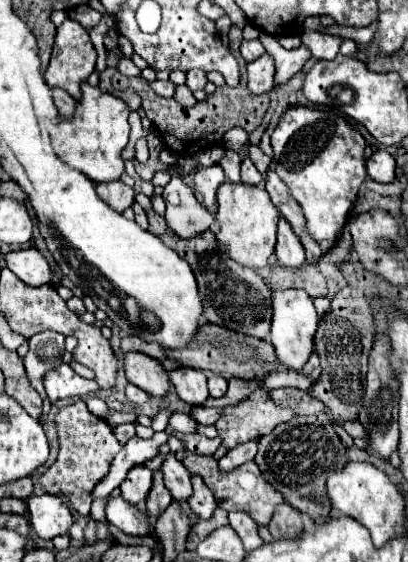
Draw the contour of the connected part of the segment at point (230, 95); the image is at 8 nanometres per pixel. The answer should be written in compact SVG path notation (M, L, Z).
M237 25L231 27L229 31L229 49L231 53L237 57L239 61L239 67L241 67L241 83L237 87L229 87L229 85L223 85L219 87L213 95L209 95L207 101L203 103L197 103L195 107L191 109L185 109L181 107L175 99L165 99L165 97L159 97L151 87L149 83L143 79L143 77L133 77L133 79L127 79L125 75L121 73L115 73L111 83L115 89L127 89L127 87L133 87L141 99L143 99L143 109L147 113L147 119L153 123L153 127L157 131L163 131L163 139L167 143L167 147L183 147L183 155L191 155L193 149L207 149L207 147L213 147L213 145L219 145L223 135L233 129L233 127L241 127L245 129L247 133L253 133L263 117L265 117L265 111L269 109L269 93L263 93L263 95L253 95L249 89L247 89L247 75L245 75L245 61L241 59L241 53L239 53L239 43L243 41L241 37L241 29Z

